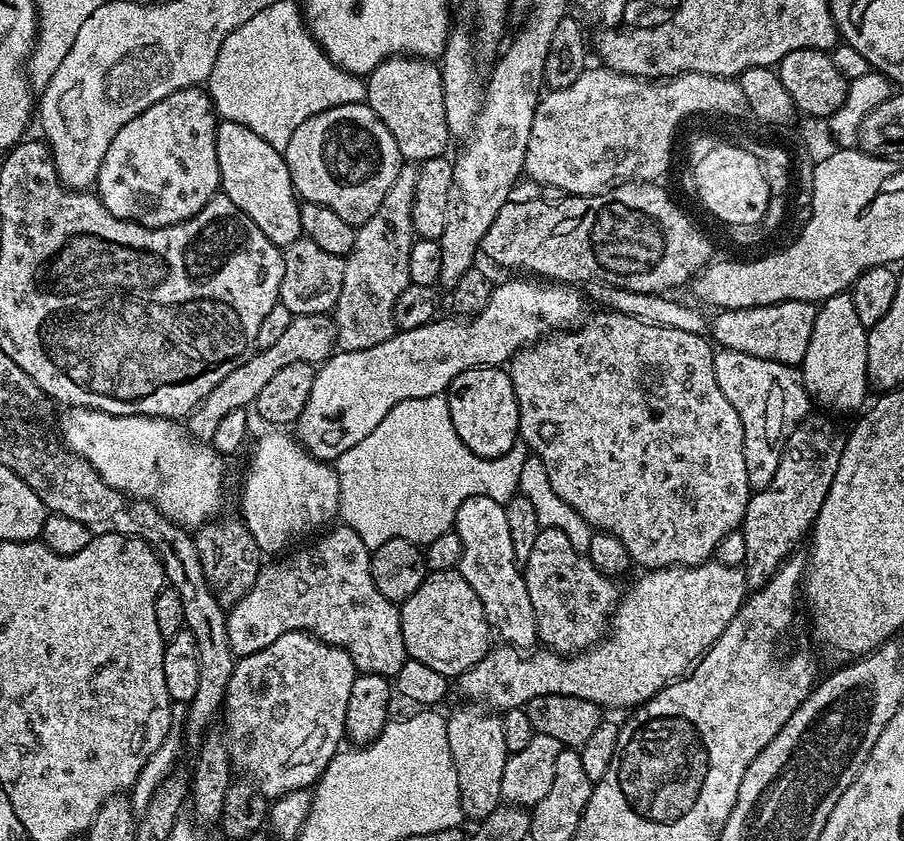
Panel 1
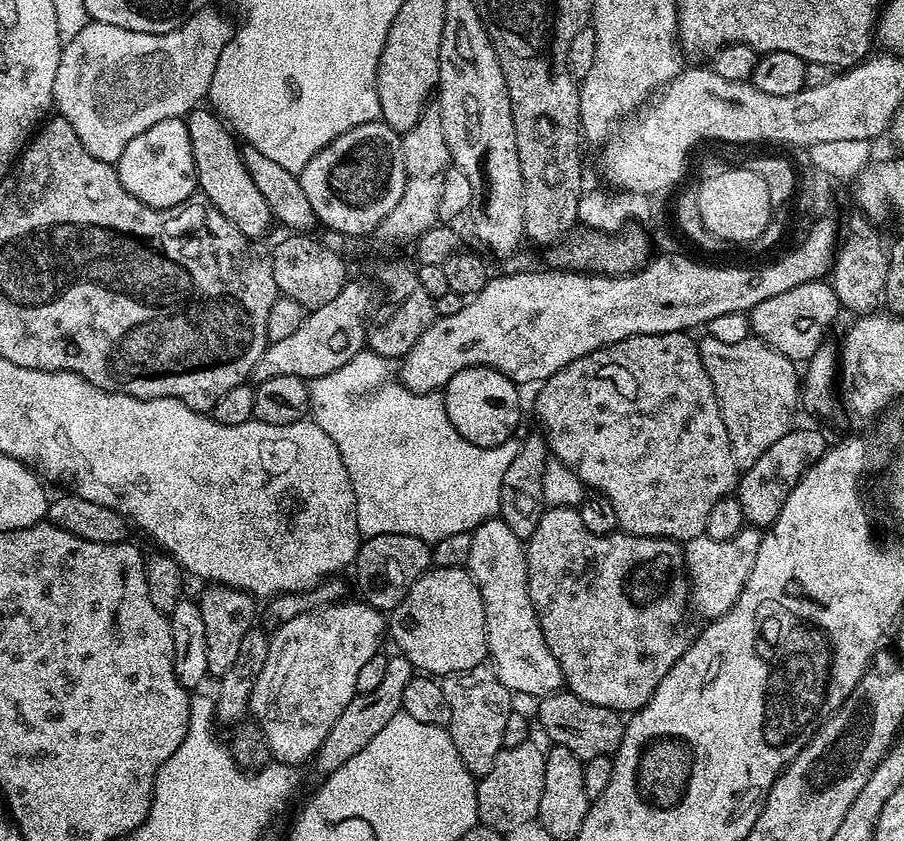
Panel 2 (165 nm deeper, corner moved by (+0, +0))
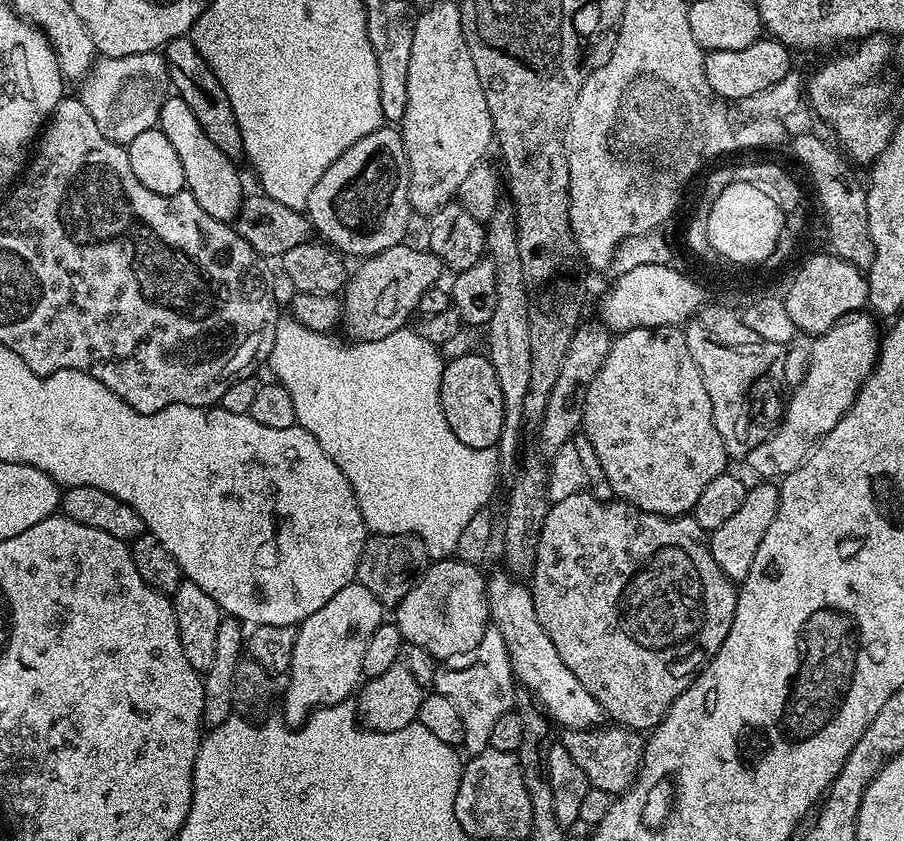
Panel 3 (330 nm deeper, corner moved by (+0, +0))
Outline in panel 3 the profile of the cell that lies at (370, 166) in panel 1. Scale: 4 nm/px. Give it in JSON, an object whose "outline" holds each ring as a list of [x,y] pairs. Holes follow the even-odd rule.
{"outline":[[[381,126],[378,130],[374,130],[370,134],[366,134],[366,138],[358,138],[358,142],[354,142],[354,146],[350,146],[350,150],[343,152],[335,162],[330,166],[330,170],[326,170],[326,174],[322,174],[322,178],[318,178],[318,182],[314,186],[314,190],[310,190],[310,198],[308,199],[308,206],[306,215],[312,222],[313,229],[320,232],[319,239],[327,242],[331,247],[335,248],[337,252],[343,254],[345,257],[360,256],[356,258],[367,258],[376,256],[382,250],[386,250],[390,246],[401,243],[405,239],[404,236],[408,232],[408,219],[413,219],[414,213],[410,206],[410,198],[408,191],[410,190],[410,170],[408,169],[408,159],[406,158],[406,150],[404,143],[400,137],[399,131],[392,126]]]}

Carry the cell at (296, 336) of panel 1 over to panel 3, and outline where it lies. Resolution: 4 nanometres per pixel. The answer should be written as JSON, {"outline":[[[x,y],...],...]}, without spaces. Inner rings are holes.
{"outline":[[[401,242],[382,250],[376,256],[367,257],[349,275],[342,289],[344,315],[343,331],[352,335],[353,341],[377,340],[386,338],[386,334],[394,334],[409,323],[418,306],[418,298],[426,294],[426,290],[437,287],[436,280],[442,273],[442,265],[427,247],[415,248],[409,242]]]}

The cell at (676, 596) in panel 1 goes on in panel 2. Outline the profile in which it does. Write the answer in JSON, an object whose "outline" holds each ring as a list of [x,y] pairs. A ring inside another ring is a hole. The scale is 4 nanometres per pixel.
{"outline":[[[746,526],[734,538],[726,538],[726,542],[718,542],[718,538],[702,535],[683,545],[684,563],[688,569],[690,581],[690,600],[702,615],[709,621],[717,620],[734,602],[738,602],[738,594],[746,586],[746,578],[750,578],[750,570],[754,570],[754,558],[758,558],[758,546],[762,535],[759,527]]]}

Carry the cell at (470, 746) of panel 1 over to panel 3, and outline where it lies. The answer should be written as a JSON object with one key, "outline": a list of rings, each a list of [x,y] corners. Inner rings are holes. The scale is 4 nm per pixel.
{"outline":[[[490,626],[474,650],[466,650],[462,654],[454,654],[454,658],[439,661],[434,690],[449,700],[462,717],[463,751],[468,751],[469,757],[485,752],[498,718],[513,711],[518,691],[518,681],[512,675],[512,663],[506,650],[506,638],[502,638],[502,630]]]}

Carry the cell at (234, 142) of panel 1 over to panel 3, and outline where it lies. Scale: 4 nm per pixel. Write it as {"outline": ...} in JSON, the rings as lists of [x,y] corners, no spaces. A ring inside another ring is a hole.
{"outline":[[[172,94],[164,101],[158,127],[162,134],[166,134],[166,138],[170,138],[175,152],[178,153],[178,159],[182,162],[184,186],[186,191],[194,194],[194,202],[198,202],[198,206],[202,206],[202,210],[206,210],[210,218],[225,222],[235,221],[246,195],[244,184],[240,181],[240,172],[236,169],[237,161],[222,154],[222,150],[218,150],[218,146],[214,146],[214,142],[210,142],[210,138],[202,134],[198,118],[194,118],[190,106],[186,106],[180,96]]]}

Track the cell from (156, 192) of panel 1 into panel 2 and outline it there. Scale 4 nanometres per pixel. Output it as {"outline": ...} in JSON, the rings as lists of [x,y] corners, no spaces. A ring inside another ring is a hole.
{"outline":[[[175,116],[162,122],[154,122],[150,130],[142,130],[130,146],[122,150],[122,156],[115,165],[118,178],[138,202],[151,208],[173,208],[197,195],[196,167],[190,146],[187,119]]]}

